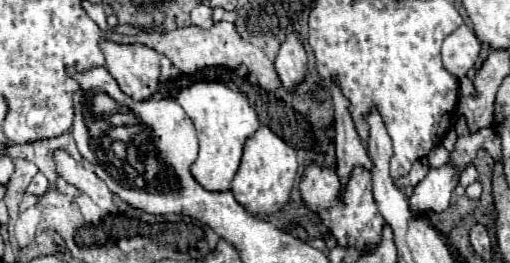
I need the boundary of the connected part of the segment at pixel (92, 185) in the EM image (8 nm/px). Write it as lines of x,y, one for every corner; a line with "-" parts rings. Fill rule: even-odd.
56,149
52,153
58,175
68,181
70,185
74,185
76,189
80,189
82,193
90,195
106,213
116,213
116,207
112,203
112,193
106,187
106,183
102,179
96,177
96,173
92,171
92,167
86,167
84,163
78,163
68,151
64,149

